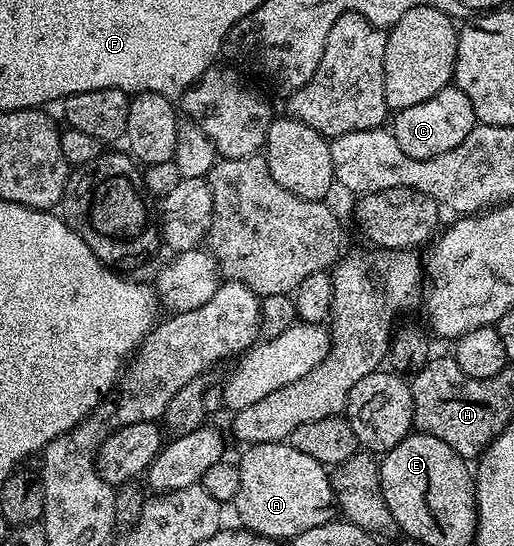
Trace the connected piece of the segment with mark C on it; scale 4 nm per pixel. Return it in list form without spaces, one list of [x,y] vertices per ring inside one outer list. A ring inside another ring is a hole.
[[[454,87],[437,91],[437,95],[433,95],[433,99],[425,99],[425,103],[398,110],[394,117],[393,132],[397,143],[401,143],[401,151],[413,159],[433,159],[433,155],[453,151],[453,147],[457,147],[457,143],[461,143],[461,139],[465,139],[477,124],[469,95]]]

